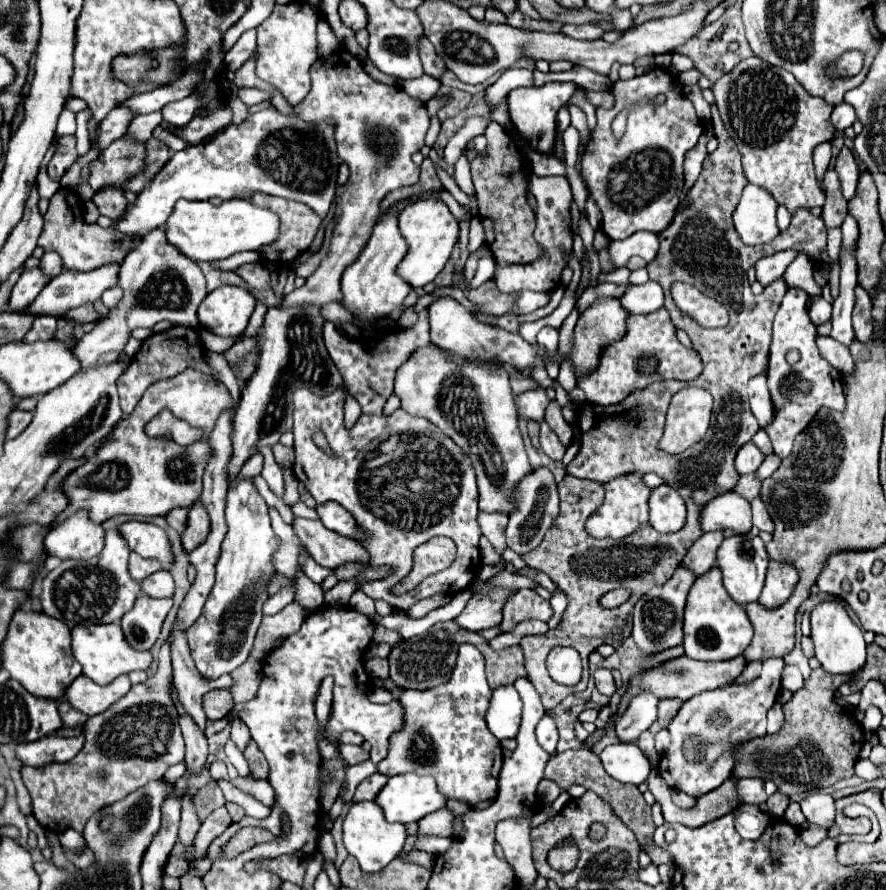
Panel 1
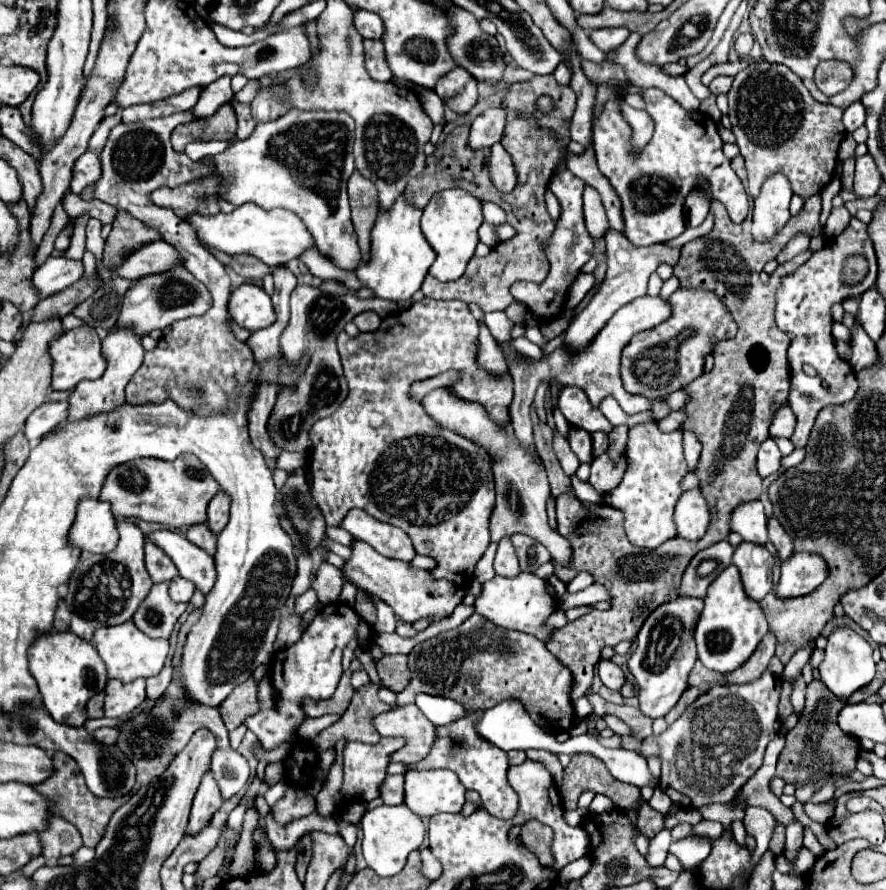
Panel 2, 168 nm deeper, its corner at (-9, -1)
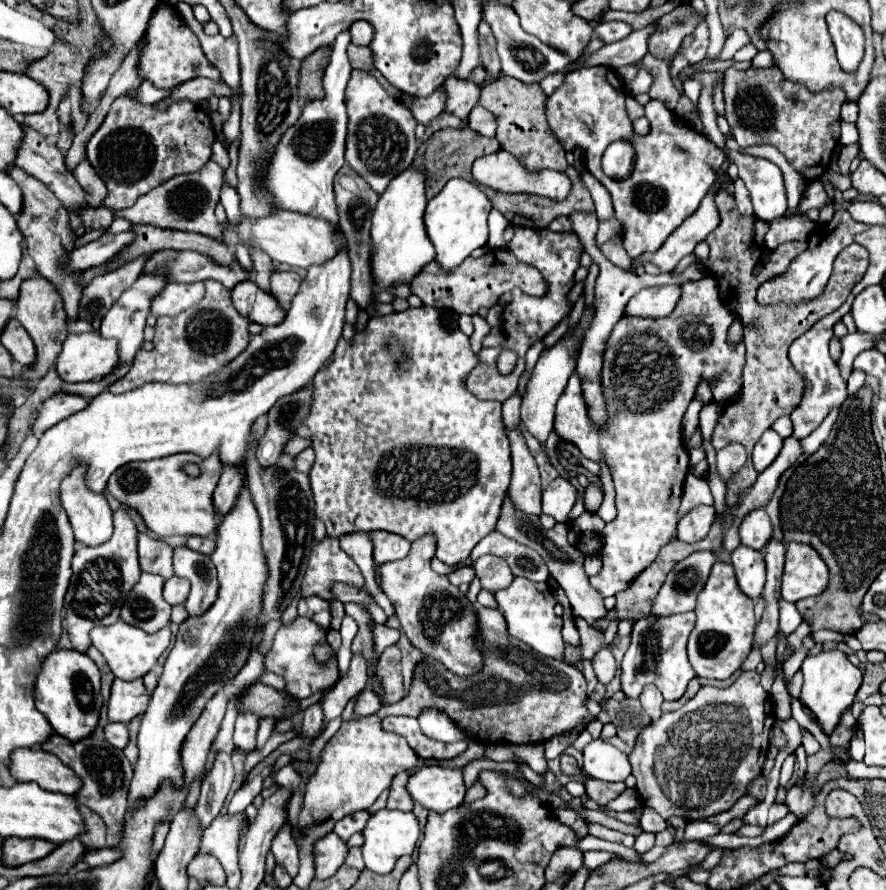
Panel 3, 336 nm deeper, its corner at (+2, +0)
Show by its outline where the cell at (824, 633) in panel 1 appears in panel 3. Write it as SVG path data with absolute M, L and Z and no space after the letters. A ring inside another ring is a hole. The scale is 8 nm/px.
M834 648L834 650L822 650L814 658L806 658L802 662L802 672L804 672L804 686L800 700L818 718L822 732L832 734L842 712L852 704L854 694L862 684L862 670L848 660L848 654Z

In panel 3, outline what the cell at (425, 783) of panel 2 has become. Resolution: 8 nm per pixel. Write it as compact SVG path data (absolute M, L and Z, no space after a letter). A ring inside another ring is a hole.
M426 766L418 770L408 778L406 788L414 802L438 814L460 806L466 794L462 770L448 770L440 766Z

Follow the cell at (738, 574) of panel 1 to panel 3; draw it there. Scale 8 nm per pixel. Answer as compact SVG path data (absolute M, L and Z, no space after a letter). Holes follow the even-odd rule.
M738 546L732 552L732 566L736 570L738 586L746 596L752 600L760 598L764 582L766 582L766 570L764 570L764 556L760 550L752 550L748 546Z

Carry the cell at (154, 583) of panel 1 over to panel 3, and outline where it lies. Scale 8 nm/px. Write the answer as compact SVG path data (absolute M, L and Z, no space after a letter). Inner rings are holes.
M172 576L170 580L164 582L164 600L172 606L186 602L188 592L190 592L190 582L186 578Z

